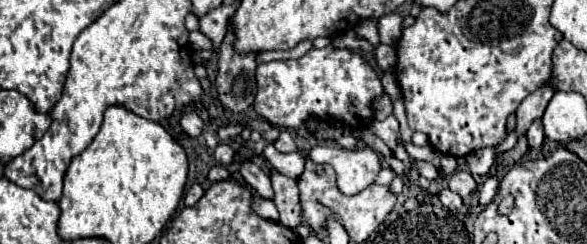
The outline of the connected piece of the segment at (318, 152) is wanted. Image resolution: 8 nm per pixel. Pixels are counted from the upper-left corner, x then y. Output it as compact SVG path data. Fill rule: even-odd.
M315 146L309 152L313 162L323 162L333 166L337 174L337 186L343 194L359 194L377 178L381 164L379 156L371 148L345 150L339 146Z

